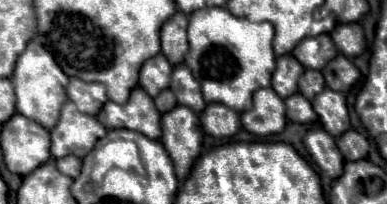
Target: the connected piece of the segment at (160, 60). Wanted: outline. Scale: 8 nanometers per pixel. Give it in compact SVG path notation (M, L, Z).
M157 54L141 66L139 86L143 86L143 90L147 90L151 98L155 98L161 90L169 88L171 72L173 72L173 66L167 62L167 58L163 54Z

